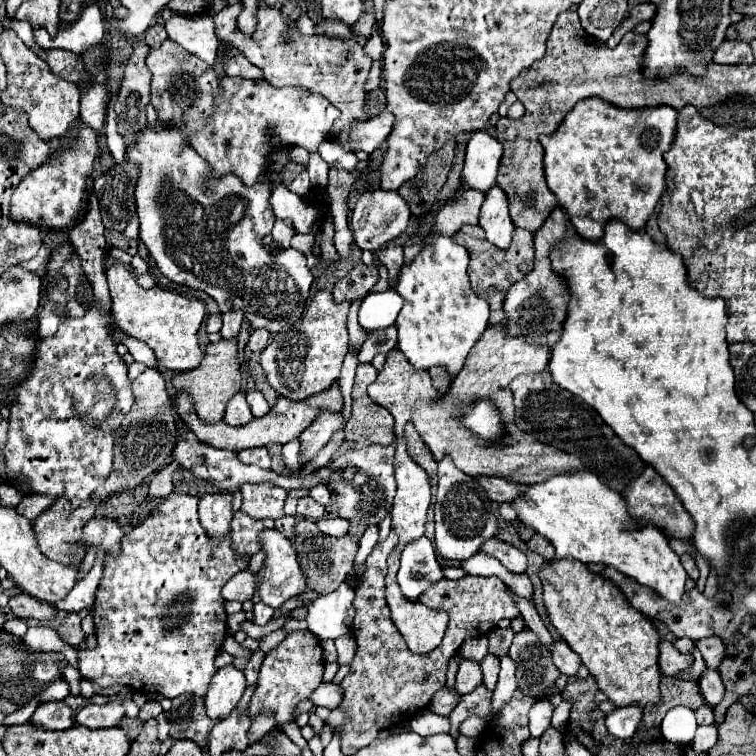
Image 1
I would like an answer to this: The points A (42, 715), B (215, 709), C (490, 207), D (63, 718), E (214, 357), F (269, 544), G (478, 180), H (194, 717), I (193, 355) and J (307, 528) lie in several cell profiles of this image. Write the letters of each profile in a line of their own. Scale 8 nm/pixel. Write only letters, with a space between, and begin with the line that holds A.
A D
B
C
E
F
G
H
I
J

